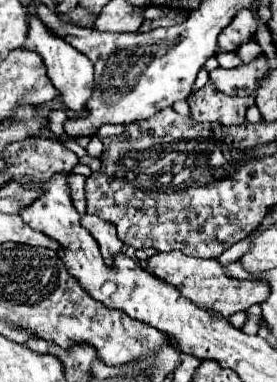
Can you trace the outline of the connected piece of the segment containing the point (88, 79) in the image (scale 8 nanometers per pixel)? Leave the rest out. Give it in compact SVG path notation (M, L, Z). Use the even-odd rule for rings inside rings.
M34 16L28 18L28 38L26 38L24 50L36 50L42 56L48 78L56 86L64 106L76 114L86 112L86 104L90 100L92 86L94 86L94 64L88 62L88 58L84 58L84 54L78 52L74 46L70 46L66 40L60 40L60 38L48 34L46 26Z

